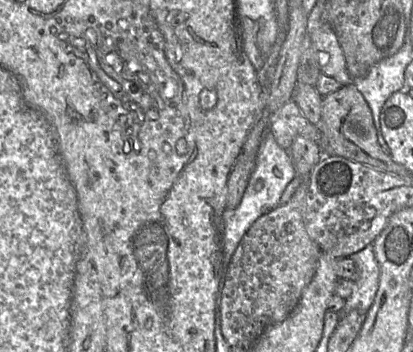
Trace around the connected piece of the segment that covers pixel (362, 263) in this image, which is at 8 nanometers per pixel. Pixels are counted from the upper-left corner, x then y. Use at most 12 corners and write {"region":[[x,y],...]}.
{"region":[[373,244],[352,254],[359,271],[343,315],[367,314],[379,289]]}

